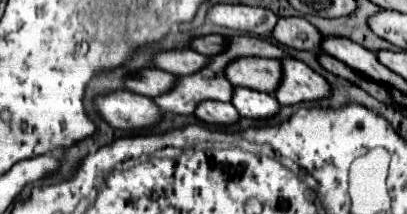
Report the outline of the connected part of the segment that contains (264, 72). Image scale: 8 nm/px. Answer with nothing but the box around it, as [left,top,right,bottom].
[228,59,282,93]

